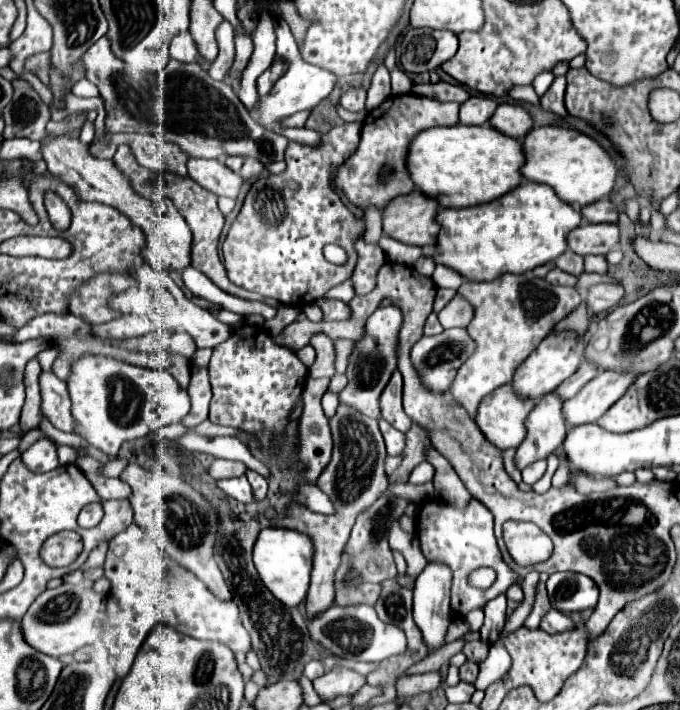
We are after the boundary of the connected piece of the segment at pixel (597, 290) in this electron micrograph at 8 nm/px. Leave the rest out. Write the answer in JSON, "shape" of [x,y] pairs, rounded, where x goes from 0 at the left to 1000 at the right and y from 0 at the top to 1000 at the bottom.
{"shape":[[[876,400],[865,406],[865,431],[874,442],[906,434],[918,417],[918,406],[909,400]]]}

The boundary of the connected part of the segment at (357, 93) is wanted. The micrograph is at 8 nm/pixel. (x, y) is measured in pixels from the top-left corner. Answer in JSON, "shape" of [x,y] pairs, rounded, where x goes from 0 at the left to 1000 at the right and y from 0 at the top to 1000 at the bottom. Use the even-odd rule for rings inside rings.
{"shape":[[[532,124],[512,127],[500,141],[500,146],[515,158],[532,158],[538,152],[535,144],[538,144],[538,127],[532,127]]]}

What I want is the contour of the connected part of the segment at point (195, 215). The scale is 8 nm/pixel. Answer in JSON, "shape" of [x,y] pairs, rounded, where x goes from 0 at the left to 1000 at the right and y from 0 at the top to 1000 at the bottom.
{"shape":[[[262,248],[262,276],[247,276],[274,304],[274,315],[279,318],[282,324],[282,349],[279,349],[279,372],[300,383],[324,408],[329,408],[332,414],[341,414],[341,417],[350,417],[350,420],[359,420],[359,423],[379,423],[379,425],[388,425],[388,420],[382,414],[371,414],[359,406],[350,406],[344,403],[335,392],[332,392],[332,380],[329,380],[329,372],[324,369],[324,361],[321,361],[321,335],[324,335],[324,327],[326,327],[326,318],[329,318],[329,304],[321,293],[321,276],[306,270],[303,265],[297,265],[294,259],[288,259],[279,248]]]}

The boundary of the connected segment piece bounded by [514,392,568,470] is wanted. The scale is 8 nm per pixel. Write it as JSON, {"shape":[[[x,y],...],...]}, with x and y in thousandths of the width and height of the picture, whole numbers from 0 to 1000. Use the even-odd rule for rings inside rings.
{"shape":[[[812,552],[797,558],[774,586],[774,614],[759,631],[756,642],[762,662],[771,662],[788,648],[806,645],[806,639],[818,637],[826,628],[835,600],[826,592],[824,575],[826,563],[821,563],[821,558]]]}

